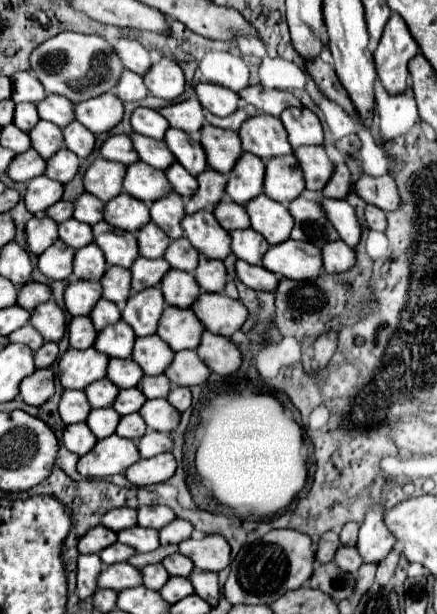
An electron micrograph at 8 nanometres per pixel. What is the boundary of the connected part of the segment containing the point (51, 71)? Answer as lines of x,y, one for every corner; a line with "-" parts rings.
64,31
44,43
40,43
32,55
30,55
30,71
38,77
38,81
44,85
46,93
64,95
72,103
102,95
106,91
114,89
114,83
118,83
118,75
124,71
122,63
118,63
118,57
114,55
108,41
96,35
82,35

